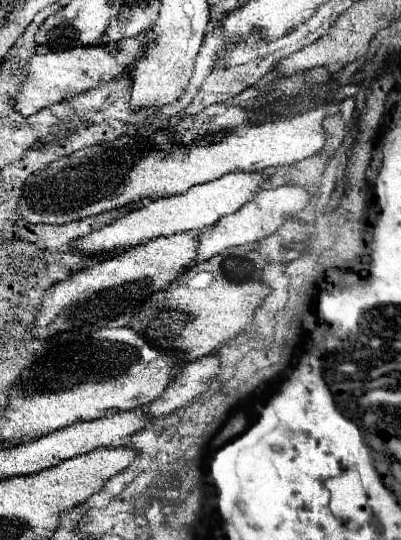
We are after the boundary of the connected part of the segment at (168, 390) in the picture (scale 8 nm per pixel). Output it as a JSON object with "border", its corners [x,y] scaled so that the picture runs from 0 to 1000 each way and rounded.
{"border":[[[531,657],[461,672],[436,691],[431,706],[411,717],[401,735],[357,754],[357,769],[367,776],[397,776],[431,765],[436,757],[456,754],[491,731],[511,728],[521,720],[521,709],[541,698],[541,691],[546,691],[546,669]]]}

